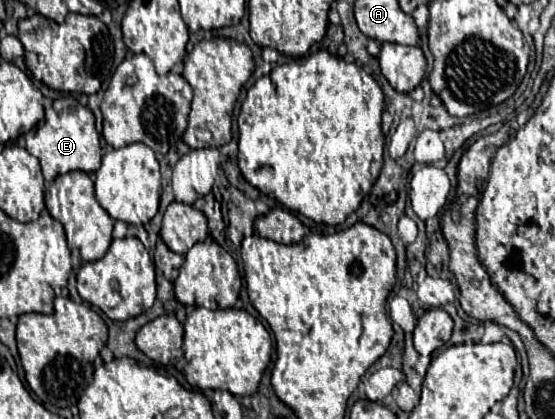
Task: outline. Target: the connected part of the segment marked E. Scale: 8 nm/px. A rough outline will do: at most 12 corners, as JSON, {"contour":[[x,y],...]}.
{"contour":[[55,99],[25,133],[45,185],[69,171],[97,171],[93,113]]}

